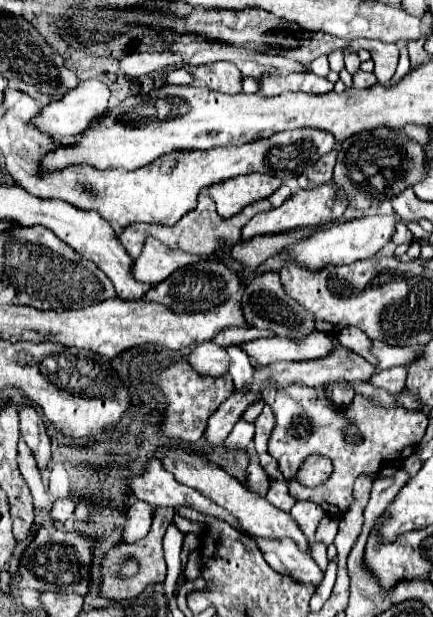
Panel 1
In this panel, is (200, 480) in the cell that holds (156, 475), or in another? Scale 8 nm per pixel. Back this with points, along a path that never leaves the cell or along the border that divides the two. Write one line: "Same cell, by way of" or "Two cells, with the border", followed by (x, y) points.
Two cells, with the border (155, 456), (161, 460), (163, 466), (181, 484), (186, 484), (198, 490), (203, 496), (215, 501), (215, 504)

